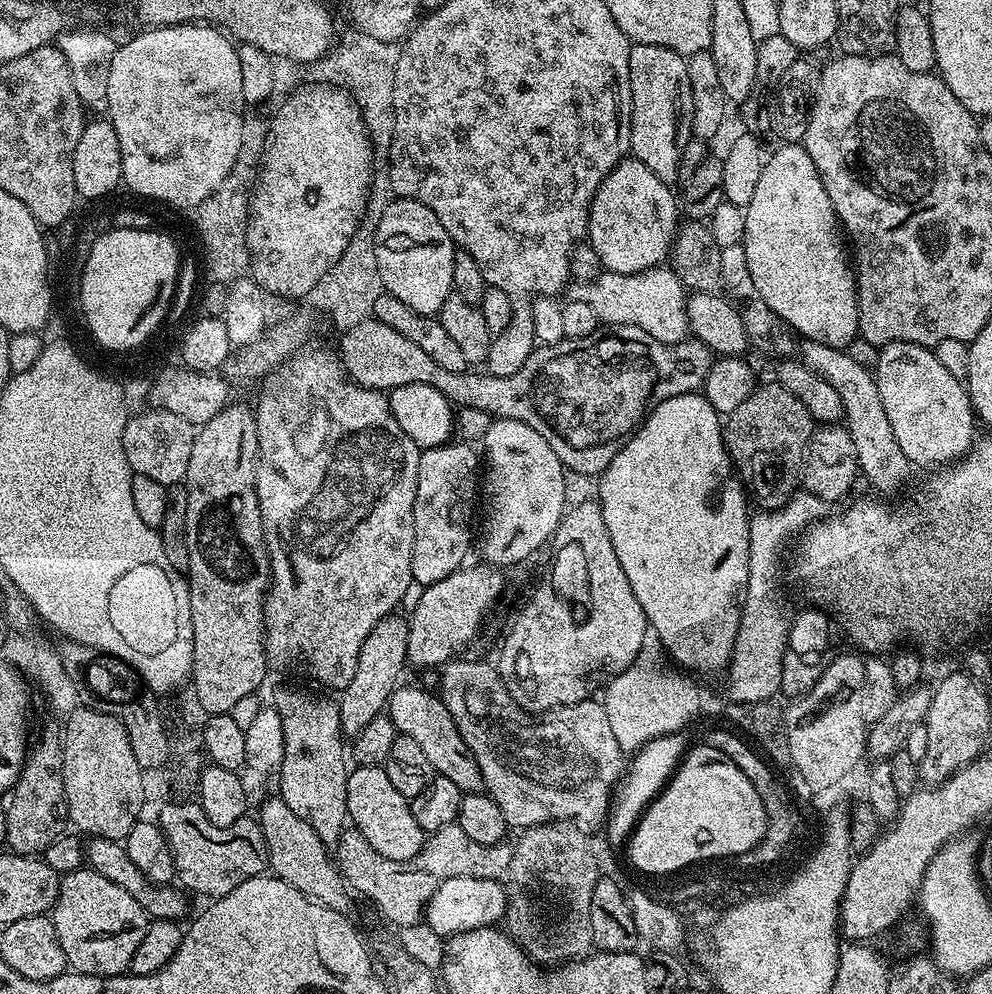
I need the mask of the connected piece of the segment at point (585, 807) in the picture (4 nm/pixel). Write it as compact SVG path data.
M460 658L453 659L451 662L443 665L438 695L444 701L444 705L450 710L450 714L456 723L456 728L462 734L466 746L470 746L470 750L482 770L484 788L490 793L492 800L498 802L506 822L513 829L525 830L534 827L536 824L548 824L557 820L570 820L578 825L592 829L598 826L600 828L609 819L610 797L613 795L614 789L625 771L626 756L625 753L620 751L618 738L614 738L614 733L610 731L610 718L606 718L606 710L599 699L589 698L577 704L570 704L566 708L551 708L549 712L533 715L533 713L526 711L518 702L514 702L510 690L506 690L499 671L493 665L491 668L488 664L470 664L460 661Z

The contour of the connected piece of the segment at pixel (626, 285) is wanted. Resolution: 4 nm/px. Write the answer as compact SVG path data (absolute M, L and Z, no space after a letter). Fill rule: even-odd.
M667 267L651 268L645 272L634 274L618 274L617 272L601 271L588 283L577 283L576 289L570 293L571 299L586 302L590 310L594 310L597 321L618 324L633 324L650 334L663 344L677 344L689 335L688 315L684 309L686 289L684 281L675 271Z

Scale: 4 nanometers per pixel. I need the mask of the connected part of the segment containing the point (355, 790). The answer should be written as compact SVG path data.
M356 766L356 769L353 767L349 771L346 782L346 806L348 807L347 819L350 821L351 827L360 832L362 838L366 838L366 842L370 842L370 846L374 846L374 850L378 854L382 854L382 858L409 860L424 849L426 834L422 830L422 826L418 826L418 822L414 822L409 797L398 794L398 790L394 790L390 778L386 778L383 767Z

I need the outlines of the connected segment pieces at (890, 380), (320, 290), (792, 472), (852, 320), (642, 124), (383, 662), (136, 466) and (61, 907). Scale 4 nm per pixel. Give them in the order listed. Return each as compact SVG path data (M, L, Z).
M890 342L883 345L879 352L880 357L876 360L876 368L874 367L874 379L882 398L882 406L886 409L886 418L894 430L894 438L898 438L898 446L902 446L902 454L906 454L909 465L936 464L939 460L951 461L953 458L963 457L974 443L974 409L967 387L961 380L954 378L954 374L945 370L931 348L910 342Z
M376 174L372 177L371 190L368 192L368 208L365 212L364 225L357 229L355 235L352 236L346 250L340 255L338 262L318 280L314 289L307 294L307 303L310 302L316 309L336 318L341 318L338 322L340 329L347 330L350 327L360 324L360 322L369 319L372 316L374 303L382 295L380 287L380 275L377 270L377 260L374 258L375 248L375 231L377 222L380 221L382 214L388 209L389 203L396 198L393 190L393 183L386 174Z
M780 384L757 387L738 410L727 413L723 425L724 447L744 485L747 495L761 509L778 509L801 487L804 458L814 435L810 410Z
M784 142L779 146L781 148L773 156L771 153L765 159L754 198L750 198L747 208L743 209L745 232L742 243L751 287L756 287L755 295L767 308L773 308L793 332L831 348L847 349L860 330L860 303L856 297L856 273L849 253L848 256L844 253L844 244L840 241L842 225L803 143Z
M632 44L630 50L630 94L632 95L632 117L626 137L630 152L635 159L640 160L665 184L675 185L676 171L680 168L680 131L685 131L691 121L694 98L690 90L690 74L688 61L674 50L654 46L653 44Z
M400 614L383 616L378 626L366 634L366 642L362 642L362 650L358 650L358 670L350 686L338 696L341 730L345 737L356 737L374 717L385 711L394 689L401 683L400 675L407 664L408 620L400 617Z
M163 410L144 412L141 416L133 415L124 428L122 446L126 450L126 462L137 476L154 478L154 482L162 482L166 486L181 483L186 474L186 466L190 466L190 450L194 450L197 429L186 418L178 418L178 414L170 414Z
M87 866L76 872L69 872L61 879L60 897L56 899L50 919L56 927L65 961L77 972L103 977L122 976L131 969L134 950L138 950L142 938L146 938L146 930L150 923L150 917L144 907L134 898L130 898L130 894L126 894L122 886L114 886L110 878L102 878L102 874L92 871Z

